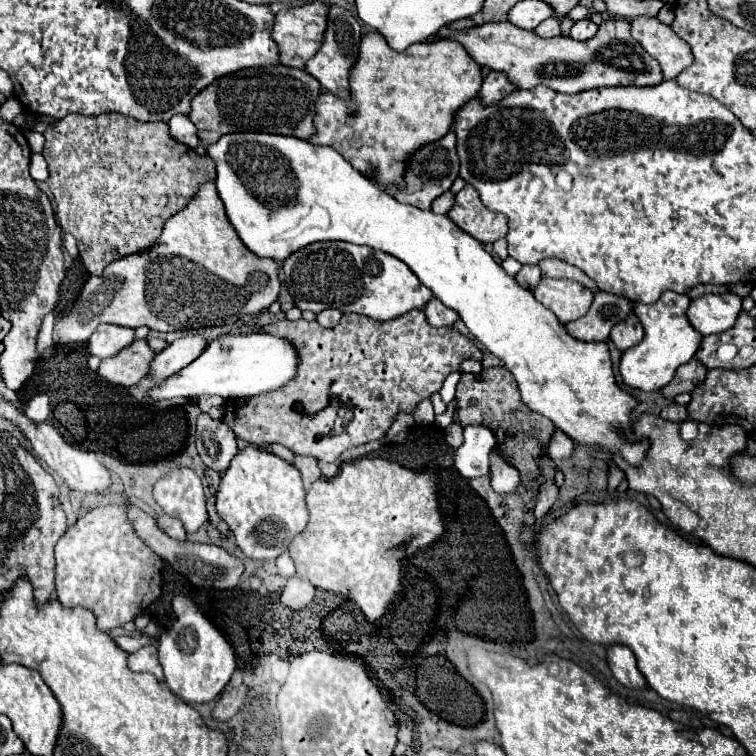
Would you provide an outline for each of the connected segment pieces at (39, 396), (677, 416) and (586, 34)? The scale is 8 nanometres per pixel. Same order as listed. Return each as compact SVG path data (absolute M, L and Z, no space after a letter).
M37 392L35 396L31 396L29 400L27 400L27 404L25 404L25 414L31 418L31 420L35 420L35 422L43 422L43 420L49 420L49 398L47 398L47 394L43 394L43 392Z
M671 404L671 406L667 406L667 408L661 410L661 418L671 420L671 422L683 422L683 420L689 418L689 412L687 412L687 406Z
M585 18L585 20L579 20L573 24L571 38L573 40L589 40L595 36L595 32L597 32L597 24L593 24L589 18Z

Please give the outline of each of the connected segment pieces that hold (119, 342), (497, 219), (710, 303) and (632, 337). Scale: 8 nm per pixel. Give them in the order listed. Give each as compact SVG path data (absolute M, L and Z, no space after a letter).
M99 324L97 330L91 334L87 348L89 354L95 354L99 358L111 358L121 348L129 346L135 340L135 330L115 326L115 324Z
M469 184L459 194L455 194L455 204L447 212L447 216L461 230L483 244L491 244L507 234L507 218L503 214L489 212L481 204L475 188L471 188Z
M705 294L691 300L687 318L703 336L721 334L735 326L741 312L743 298L737 294Z
M631 314L625 322L619 322L613 330L611 330L611 336L613 344L625 352L629 348L633 348L635 344L639 344L643 340L643 326L639 322L639 318L635 314Z

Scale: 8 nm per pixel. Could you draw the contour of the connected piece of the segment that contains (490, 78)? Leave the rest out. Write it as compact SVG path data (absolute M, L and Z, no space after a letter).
M489 72L483 78L479 98L483 100L483 104L495 104L501 98L509 96L513 90L515 90L515 84L503 72Z

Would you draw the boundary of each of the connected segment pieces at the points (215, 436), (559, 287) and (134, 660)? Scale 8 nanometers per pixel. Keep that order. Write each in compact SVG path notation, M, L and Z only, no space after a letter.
M201 412L197 418L197 436L197 450L203 464L217 472L227 470L233 456L239 451L235 432L231 432L223 420L215 420L209 414Z
M541 278L539 286L533 290L533 296L563 322L573 322L587 314L593 292L575 280L555 280Z
M145 646L145 648L129 654L129 668L133 672L149 672L157 680L163 680L163 670L161 670L155 646Z

